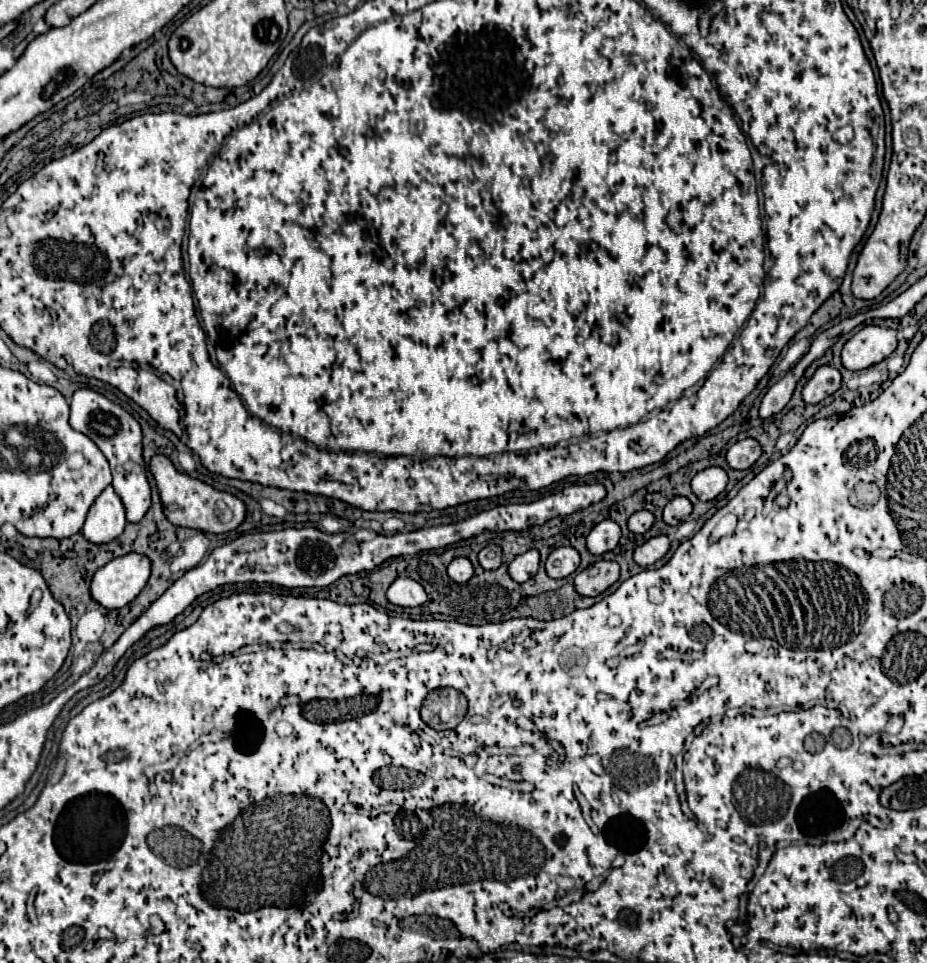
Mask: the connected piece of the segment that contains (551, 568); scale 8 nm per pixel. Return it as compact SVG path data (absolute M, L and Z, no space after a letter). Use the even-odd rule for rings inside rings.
M556 547L546 559L546 573L554 579L572 575L580 565L580 555L574 547Z

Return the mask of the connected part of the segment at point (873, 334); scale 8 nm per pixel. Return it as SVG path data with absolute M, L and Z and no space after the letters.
M866 325L846 341L842 349L842 365L850 371L866 369L882 361L882 347L886 349L884 357L888 357L896 349L896 345L898 339L894 329Z

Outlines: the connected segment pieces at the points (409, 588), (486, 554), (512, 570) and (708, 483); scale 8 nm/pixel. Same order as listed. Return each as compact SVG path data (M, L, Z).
M398 577L386 591L390 603L400 607L418 607L426 601L426 591L410 577Z
M490 543L478 553L478 561L484 569L498 569L502 565L502 549L498 545Z
M528 549L508 565L508 573L516 583L524 583L536 575L538 565L540 565L540 553L536 549Z
M706 467L694 475L692 491L700 501L710 501L726 489L726 483L728 475L722 467Z

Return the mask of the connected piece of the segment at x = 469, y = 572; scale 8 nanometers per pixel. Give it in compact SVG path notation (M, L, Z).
M456 557L450 565L448 565L448 577L456 583L466 583L470 577L474 575L472 563L466 557Z

